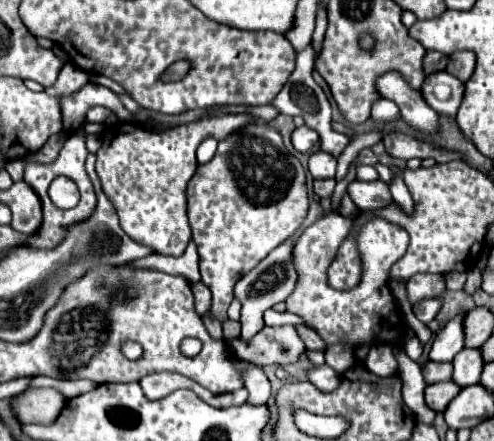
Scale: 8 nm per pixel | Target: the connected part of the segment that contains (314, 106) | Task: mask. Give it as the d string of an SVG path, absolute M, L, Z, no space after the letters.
M308 44L302 52L298 52L298 58L296 58L296 68L290 76L290 80L286 82L286 86L282 88L282 92L272 100L272 104L280 110L280 114L288 114L288 116L302 116L306 120L306 124L310 128L314 128L320 136L320 148L324 152L330 152L332 156L340 156L342 150L348 146L350 138L346 134L340 134L340 132L334 132L332 128L332 108L330 108L330 102L324 94L324 90L314 82L312 78L312 72L314 72L314 58L316 58L316 52L312 48L312 44Z

